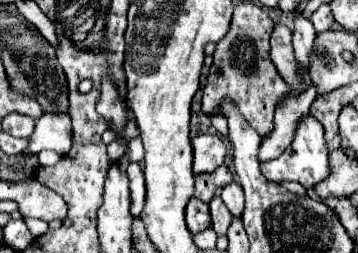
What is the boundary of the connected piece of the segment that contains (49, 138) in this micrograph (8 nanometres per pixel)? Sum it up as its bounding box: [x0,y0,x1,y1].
[26,113,72,155]

